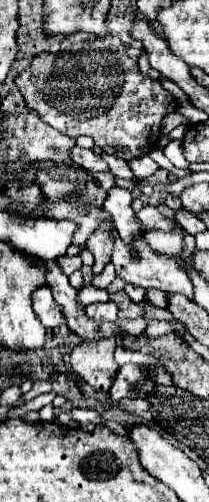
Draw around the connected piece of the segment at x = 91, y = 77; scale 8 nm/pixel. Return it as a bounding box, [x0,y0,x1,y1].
[16,39,178,161]

